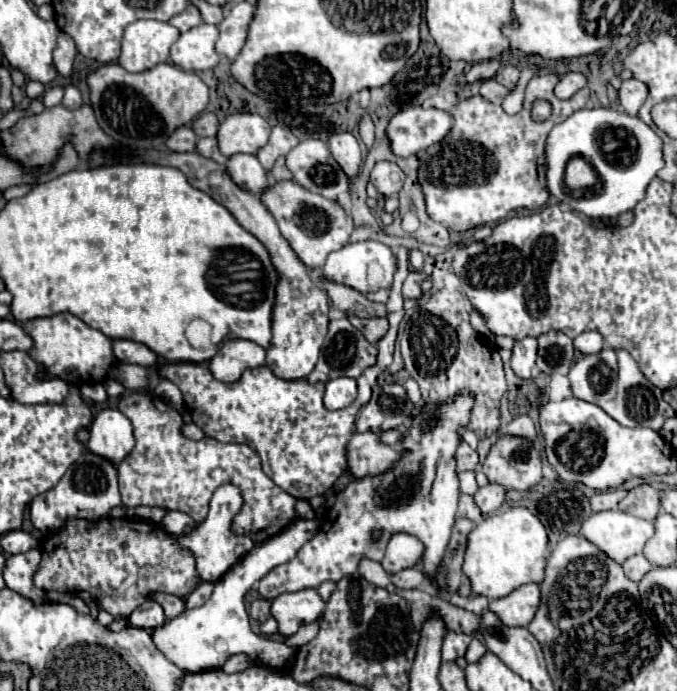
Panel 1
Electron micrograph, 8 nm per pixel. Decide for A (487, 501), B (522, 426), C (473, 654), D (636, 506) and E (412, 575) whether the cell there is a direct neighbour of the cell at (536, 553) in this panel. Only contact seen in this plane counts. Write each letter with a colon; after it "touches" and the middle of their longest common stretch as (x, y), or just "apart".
A: touches (496, 511)
B: apart
C: apart
D: apart
E: apart

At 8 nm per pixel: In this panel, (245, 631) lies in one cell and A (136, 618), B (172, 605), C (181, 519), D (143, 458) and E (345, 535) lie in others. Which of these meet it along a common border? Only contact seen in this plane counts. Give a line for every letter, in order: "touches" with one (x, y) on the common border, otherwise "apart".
A: touches (158, 626)
B: touches (176, 616)
C: apart
D: touches (279, 532)
E: touches (292, 557)

